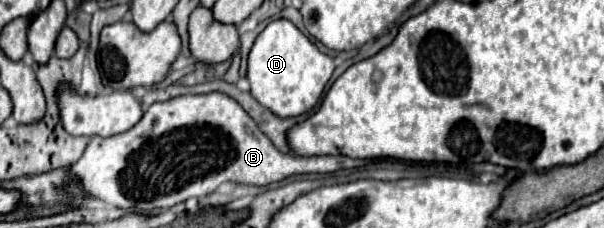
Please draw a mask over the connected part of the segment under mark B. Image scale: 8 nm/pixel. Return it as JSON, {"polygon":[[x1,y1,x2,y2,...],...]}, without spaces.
{"polygon":[[225,93,207,95,181,95,163,103,153,103,143,119,129,129,113,137,91,137,83,157,73,165,71,173,77,175,91,197,99,197,113,207,153,211,159,207,173,207,189,197,205,197,213,193,221,183,249,183,269,185,297,173,331,173,337,169,353,169,365,165,363,159,351,159,345,155,323,155,323,157,299,157,287,155,273,147,265,133,259,131,249,113]]}

